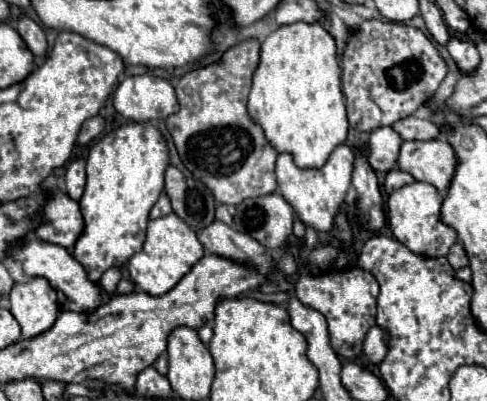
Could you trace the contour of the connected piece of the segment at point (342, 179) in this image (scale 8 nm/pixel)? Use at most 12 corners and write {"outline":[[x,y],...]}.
{"outline":[[338,145],[322,169],[278,155],[280,195],[320,235],[344,205],[354,153]]}

